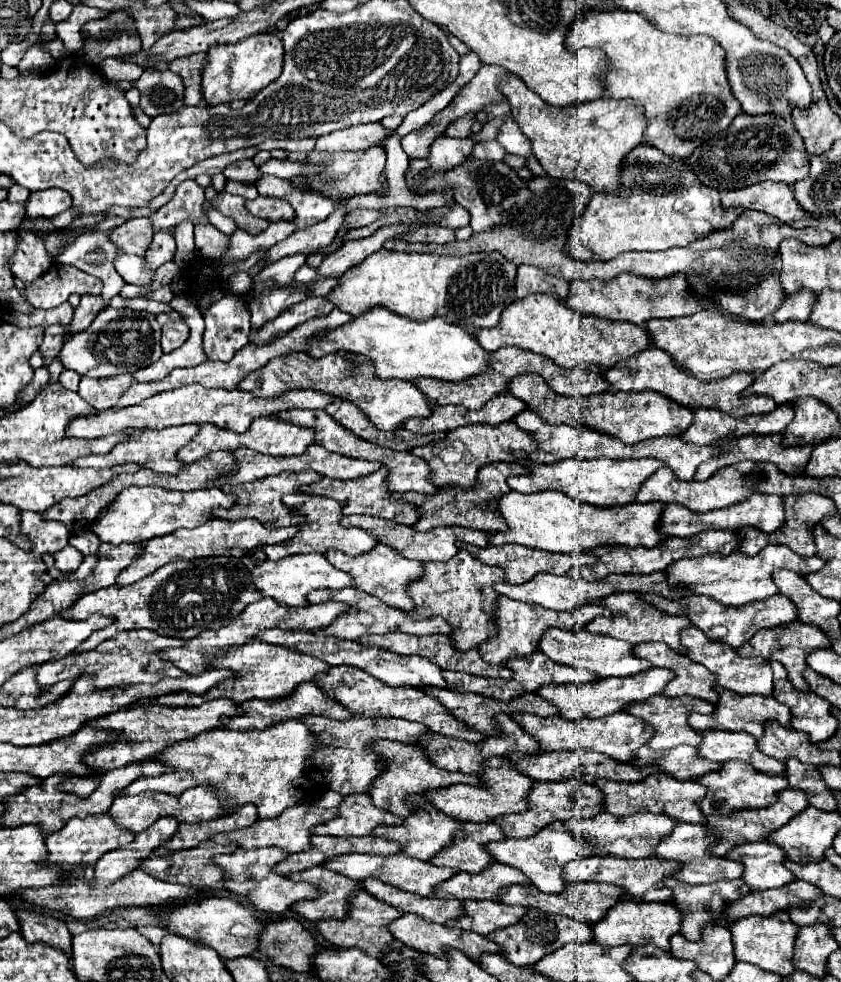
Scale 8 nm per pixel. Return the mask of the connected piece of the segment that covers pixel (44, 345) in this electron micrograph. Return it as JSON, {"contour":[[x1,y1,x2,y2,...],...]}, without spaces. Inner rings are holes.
{"contour":[[51,325,45,328,43,342,41,343,41,352,45,362,57,357,63,345,63,335,67,332,67,328,61,325]]}

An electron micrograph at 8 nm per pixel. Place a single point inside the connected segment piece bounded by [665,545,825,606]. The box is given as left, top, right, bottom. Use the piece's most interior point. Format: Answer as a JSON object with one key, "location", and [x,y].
{"location":[736,579]}

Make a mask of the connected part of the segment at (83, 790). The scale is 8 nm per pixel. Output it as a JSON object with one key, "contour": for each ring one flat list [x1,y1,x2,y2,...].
{"contour":[[93,772,87,778,75,778,75,776,67,778,65,782,61,782,61,790,87,798,97,788,97,784,99,784,99,772]]}

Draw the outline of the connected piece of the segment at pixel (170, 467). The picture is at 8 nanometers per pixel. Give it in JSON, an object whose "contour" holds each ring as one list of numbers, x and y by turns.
{"contour":[[185,424,185,426,171,426,165,430,133,430,127,432,127,440,119,442,107,456,85,456,79,460,73,460,71,466,93,466,93,468,109,468,115,464,139,464,141,468,149,468,159,474,175,474,183,468,183,464,177,460,177,450,185,446,195,434,199,432,197,424]]}

